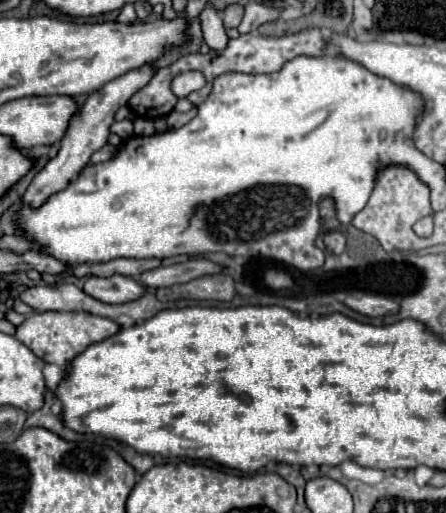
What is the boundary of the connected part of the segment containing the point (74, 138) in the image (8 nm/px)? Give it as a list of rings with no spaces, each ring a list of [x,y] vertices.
[[[145,65],[141,69],[129,71],[113,81],[109,81],[107,85],[103,85],[99,91],[95,91],[93,95],[89,95],[89,99],[85,101],[85,105],[81,105],[79,113],[71,119],[69,131],[65,133],[65,137],[61,139],[61,149],[57,153],[57,157],[53,157],[43,171],[39,171],[31,185],[27,187],[25,195],[23,195],[23,205],[37,209],[41,207],[53,193],[63,191],[69,183],[73,183],[73,179],[77,179],[77,175],[81,173],[81,169],[89,163],[91,155],[95,151],[99,151],[103,145],[107,145],[107,137],[109,137],[109,127],[115,121],[115,113],[121,105],[127,105],[127,101],[131,99],[133,93],[137,93],[141,87],[145,87],[145,83],[149,83],[149,79],[153,77],[153,67]]]

